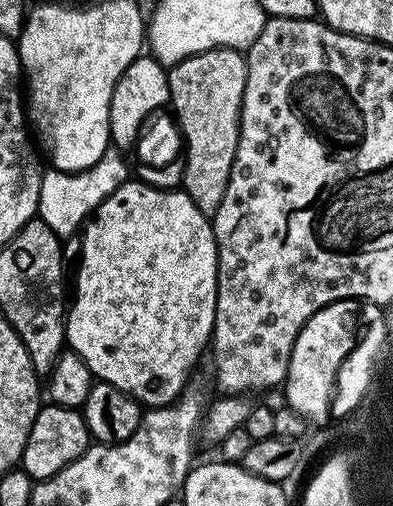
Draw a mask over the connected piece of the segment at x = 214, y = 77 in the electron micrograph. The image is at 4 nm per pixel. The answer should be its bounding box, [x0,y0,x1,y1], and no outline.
[167,48,247,216]

